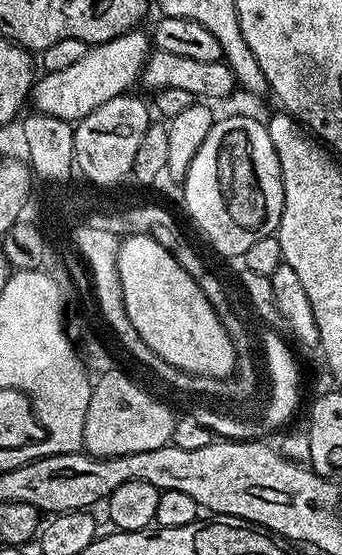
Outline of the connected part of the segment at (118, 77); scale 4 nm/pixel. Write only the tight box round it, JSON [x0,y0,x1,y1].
[31,28,150,124]

